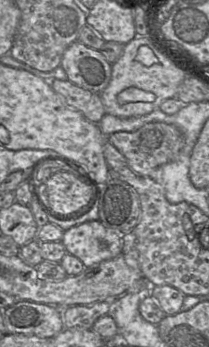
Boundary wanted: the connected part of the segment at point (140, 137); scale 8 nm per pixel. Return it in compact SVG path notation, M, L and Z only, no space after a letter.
M163 122L145 124L134 132L116 132L108 141L127 159L128 166L142 176L177 159L184 147L181 131Z

